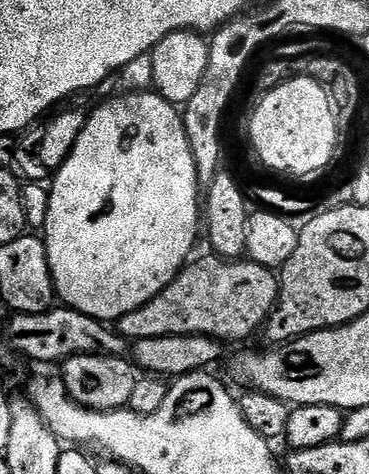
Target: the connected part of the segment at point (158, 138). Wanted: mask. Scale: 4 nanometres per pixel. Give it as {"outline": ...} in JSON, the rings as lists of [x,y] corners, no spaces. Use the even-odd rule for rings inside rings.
{"outline":[[[126,92],[123,93],[123,98],[118,96],[111,97],[109,100],[103,101],[102,106],[98,106],[94,111],[90,110],[83,130],[80,132],[79,139],[76,140],[74,148],[71,150],[71,154],[67,158],[66,162],[57,173],[53,175],[52,183],[48,190],[48,205],[46,207],[46,224],[44,227],[44,241],[46,244],[46,251],[48,252],[48,260],[50,261],[50,267],[52,268],[52,276],[54,277],[54,289],[57,297],[62,298],[67,307],[72,310],[78,310],[81,314],[87,314],[93,318],[97,318],[98,321],[107,324],[113,323],[115,320],[124,317],[128,312],[132,312],[136,308],[140,308],[144,304],[148,304],[148,300],[152,300],[157,294],[164,289],[173,279],[182,271],[182,267],[187,265],[191,261],[192,255],[195,253],[194,241],[198,238],[198,230],[200,234],[200,179],[198,177],[198,165],[196,160],[192,156],[192,148],[188,144],[188,132],[184,128],[182,123],[182,116],[179,107],[173,106],[168,100],[164,100],[156,92]]]}

